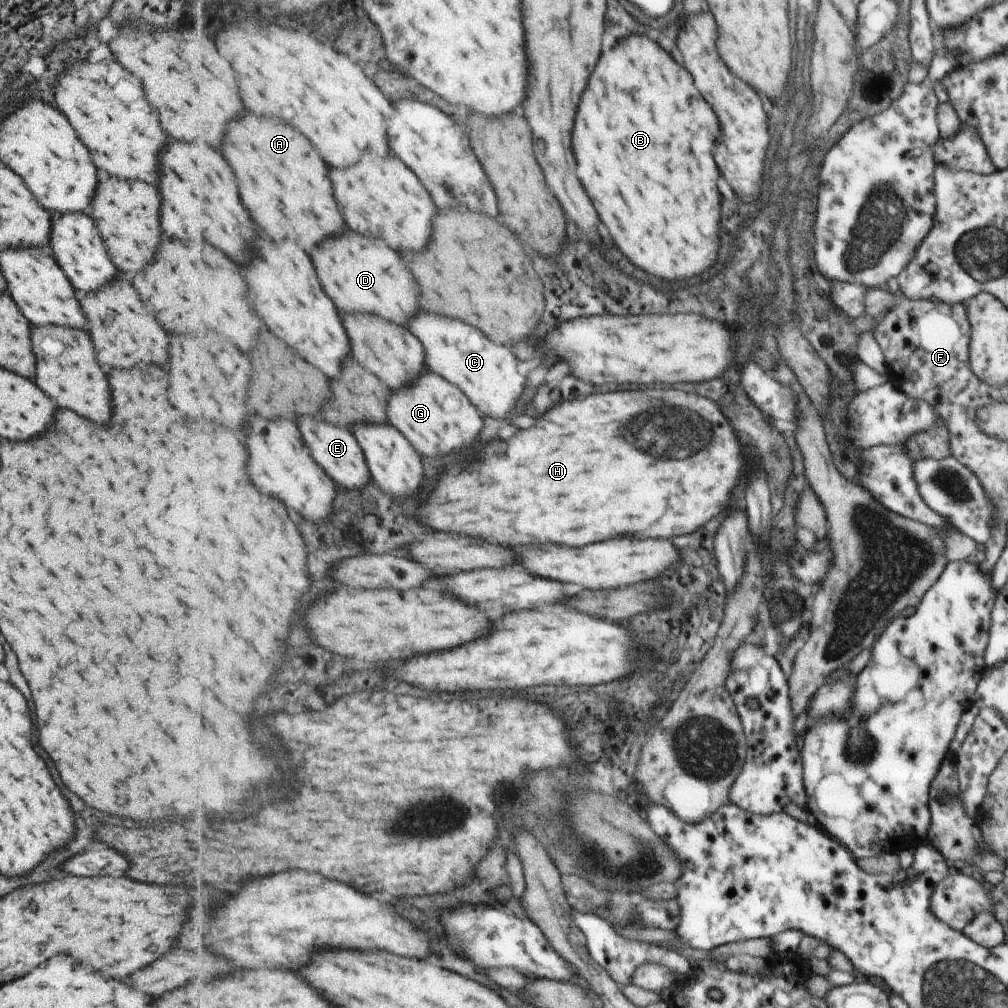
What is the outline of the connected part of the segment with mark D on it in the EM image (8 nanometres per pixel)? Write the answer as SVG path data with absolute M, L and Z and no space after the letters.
M347 228L347 232L325 240L315 250L315 268L319 268L319 280L323 280L323 288L327 288L341 312L375 312L403 326L417 312L417 282L401 262L401 256L383 238L367 238Z

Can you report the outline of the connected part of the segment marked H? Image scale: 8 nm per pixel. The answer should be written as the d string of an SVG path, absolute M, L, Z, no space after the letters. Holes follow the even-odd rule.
M649 388L649 390L625 390L625 392L605 392L605 394L595 394L595 396L587 396L583 400L565 400L559 404L555 404L549 412L545 412L531 430L519 430L511 442L507 442L507 450L497 450L497 444L491 442L485 448L485 454L481 460L473 460L473 464L469 462L463 470L459 470L459 474L451 474L449 470L445 470L441 474L441 478L435 482L435 490L431 494L431 498L427 500L427 504L419 506L417 510L417 518L423 524L431 524L433 530L439 532L447 532L447 534L459 534L459 536L473 536L473 538L481 538L489 540L489 542L497 542L497 544L505 544L505 546L527 546L527 544L565 544L565 546L589 546L593 542L599 540L609 540L615 536L635 536L641 540L647 538L673 538L673 536L681 536L687 532L695 532L699 526L703 526L705 522L709 522L711 518L715 518L717 514L721 514L727 506L729 506L729 498L733 488L737 486L737 478L743 472L743 454L741 454L741 444L737 444L737 436L731 430L729 420L725 418L725 414L721 412L721 408L699 396L699 394L689 394L683 390L673 390L673 388ZM643 436L649 436L649 450L645 448L645 452L651 452L657 458L667 458L669 454L677 454L679 458L687 458L687 460L657 460L651 454L643 452Z

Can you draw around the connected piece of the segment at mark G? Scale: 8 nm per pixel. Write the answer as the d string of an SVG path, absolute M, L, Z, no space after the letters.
M427 368L402 389L392 390L388 402L388 420L425 456L449 456L455 450L467 450L477 444L483 430L483 414L456 384Z

